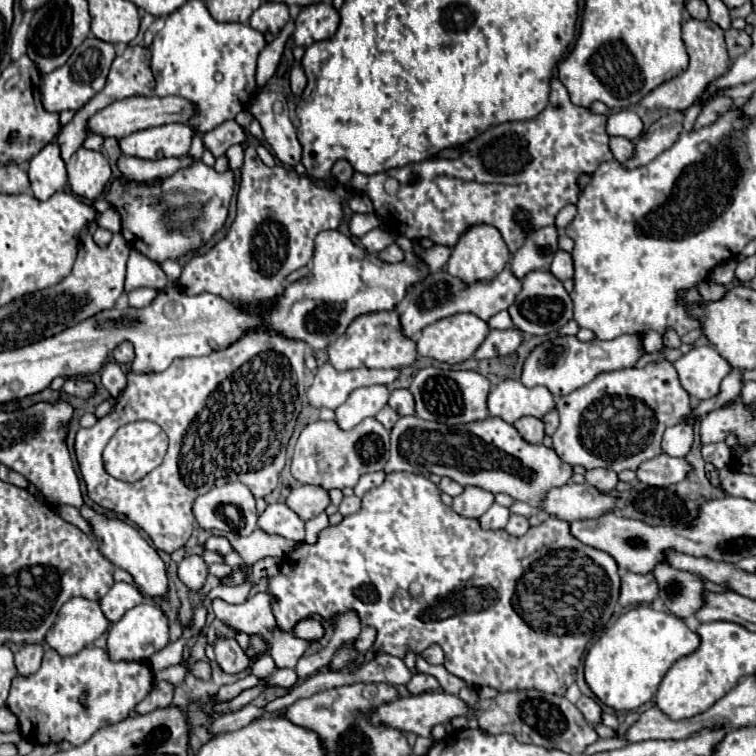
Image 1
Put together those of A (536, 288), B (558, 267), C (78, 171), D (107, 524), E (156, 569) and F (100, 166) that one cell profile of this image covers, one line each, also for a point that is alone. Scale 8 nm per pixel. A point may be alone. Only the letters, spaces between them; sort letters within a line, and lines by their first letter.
A
B
C F
D E

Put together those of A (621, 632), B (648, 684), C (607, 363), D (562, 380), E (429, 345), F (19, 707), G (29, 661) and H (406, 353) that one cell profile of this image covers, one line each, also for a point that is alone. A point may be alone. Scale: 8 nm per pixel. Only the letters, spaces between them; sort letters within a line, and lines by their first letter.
A B
C D
E
F
G
H

